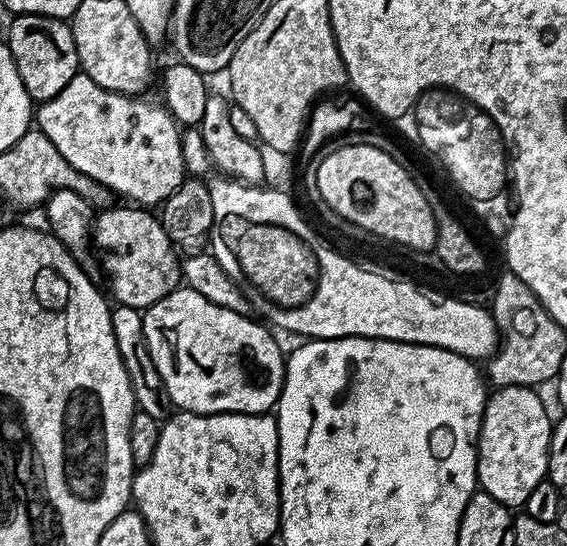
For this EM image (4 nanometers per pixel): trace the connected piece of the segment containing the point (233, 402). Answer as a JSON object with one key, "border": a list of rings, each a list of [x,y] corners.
{"border":[[[182,285],[177,290],[167,293],[167,297],[155,301],[155,305],[144,308],[143,337],[147,337],[147,349],[151,353],[151,361],[155,361],[155,369],[159,369],[159,377],[163,377],[163,385],[171,397],[174,408],[189,411],[192,415],[263,415],[276,408],[277,399],[285,384],[286,356],[283,351],[281,355],[281,347],[276,339],[278,336],[264,322],[249,315],[231,313],[231,309],[223,309],[223,305],[215,305],[215,301],[207,301],[203,293],[195,293],[195,289]]]}

